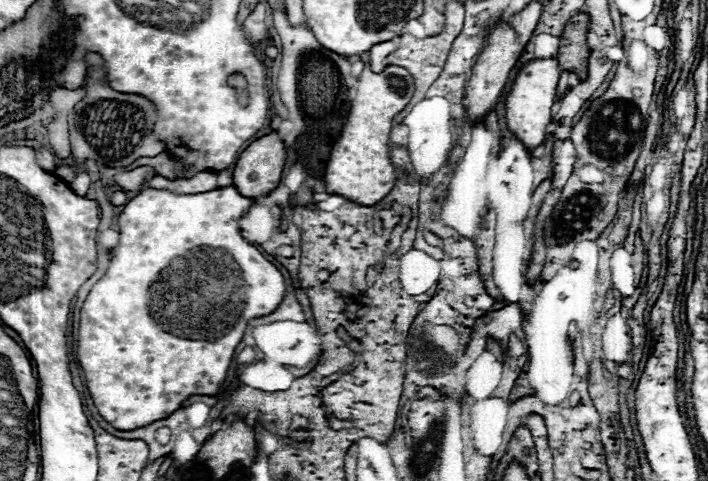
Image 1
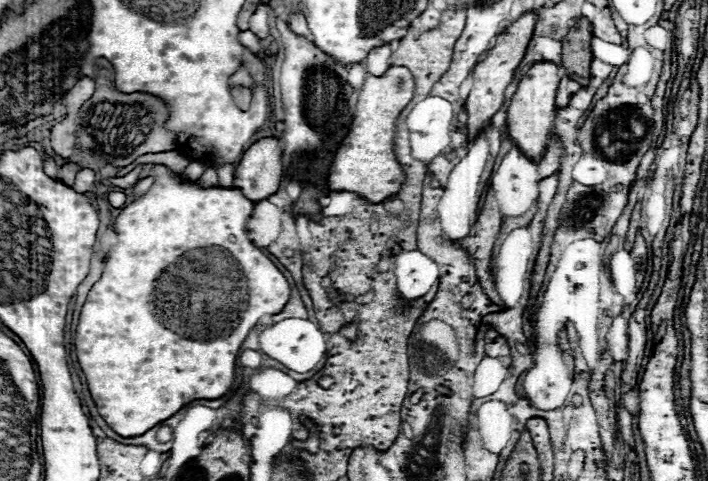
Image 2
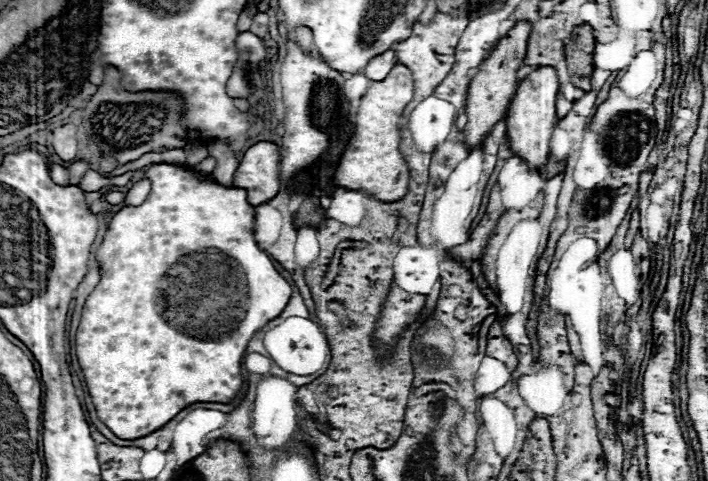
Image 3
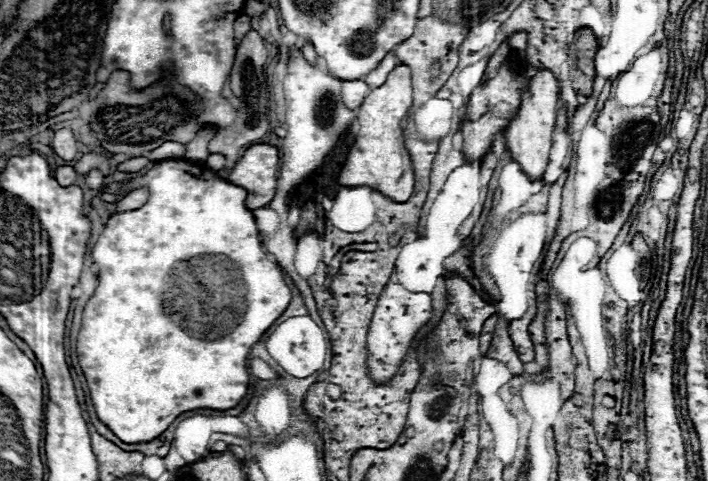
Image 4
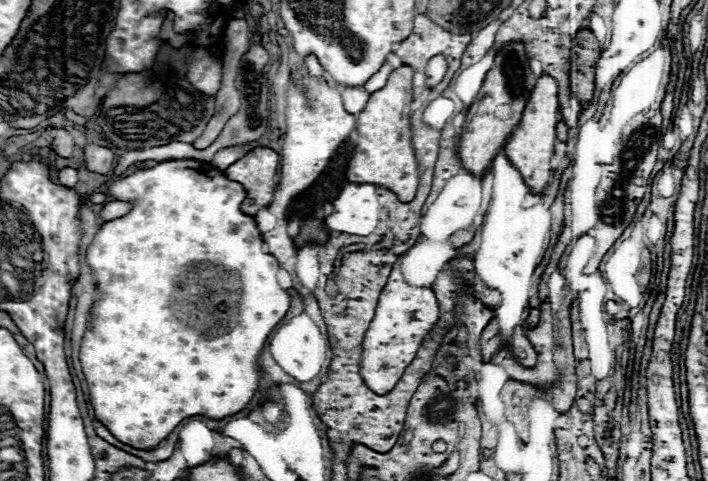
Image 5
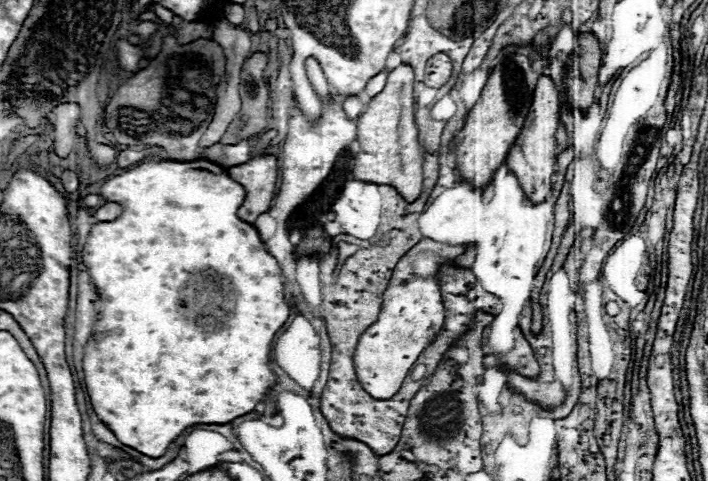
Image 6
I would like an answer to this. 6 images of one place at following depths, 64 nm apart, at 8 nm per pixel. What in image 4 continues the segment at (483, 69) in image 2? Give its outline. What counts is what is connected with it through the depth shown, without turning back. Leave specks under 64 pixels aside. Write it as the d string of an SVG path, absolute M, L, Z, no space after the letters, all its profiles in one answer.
M518 32L500 44L496 54L488 62L480 86L472 92L468 100L466 118L462 124L462 136L464 136L462 154L466 156L468 162L480 164L484 160L496 136L502 130L506 130L512 118L516 116L522 102L522 90L526 90L528 86L530 86L530 78L526 76L526 32Z

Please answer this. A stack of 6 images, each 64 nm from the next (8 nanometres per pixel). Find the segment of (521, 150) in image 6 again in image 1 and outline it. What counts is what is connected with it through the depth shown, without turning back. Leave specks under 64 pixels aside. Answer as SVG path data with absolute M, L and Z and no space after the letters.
M554 58L532 60L516 76L516 82L506 98L506 122L510 132L530 150L534 152L546 136L546 128L552 122L552 106L556 100L556 84L560 78L560 66Z

